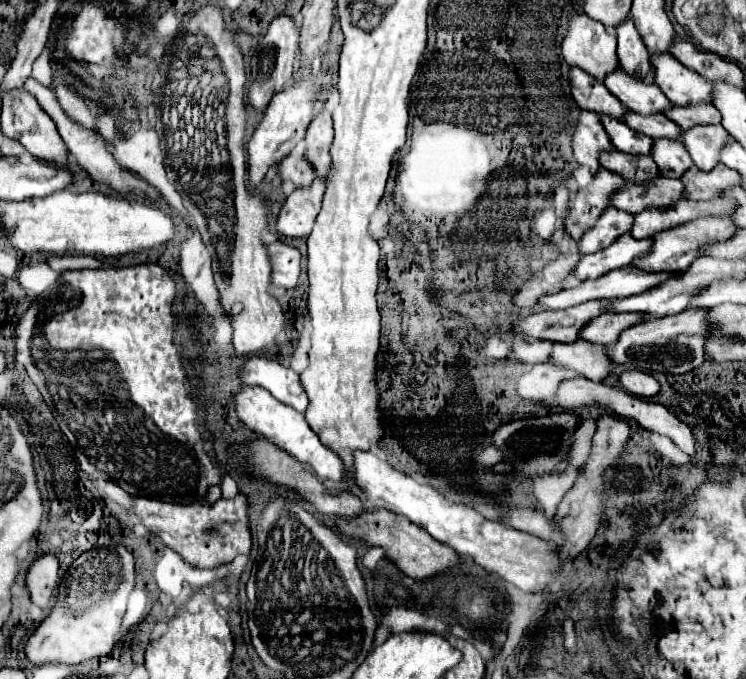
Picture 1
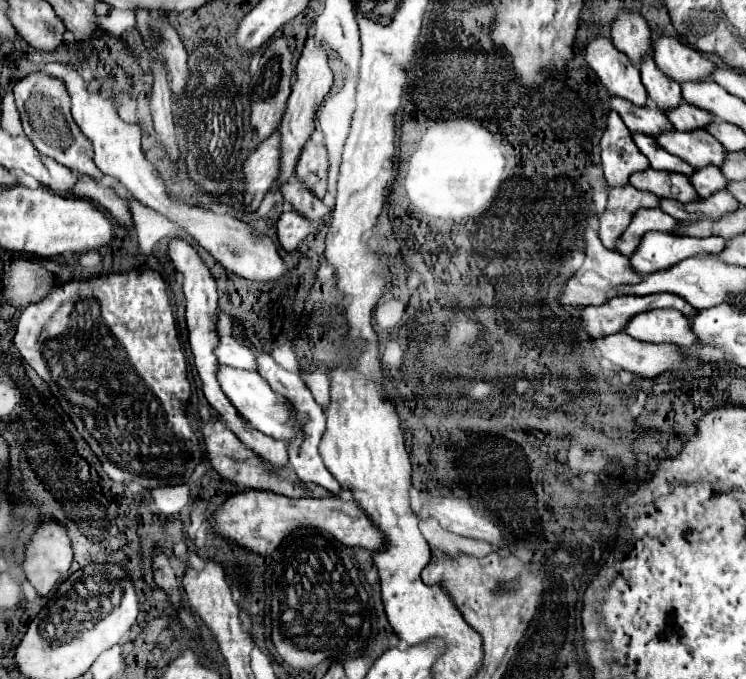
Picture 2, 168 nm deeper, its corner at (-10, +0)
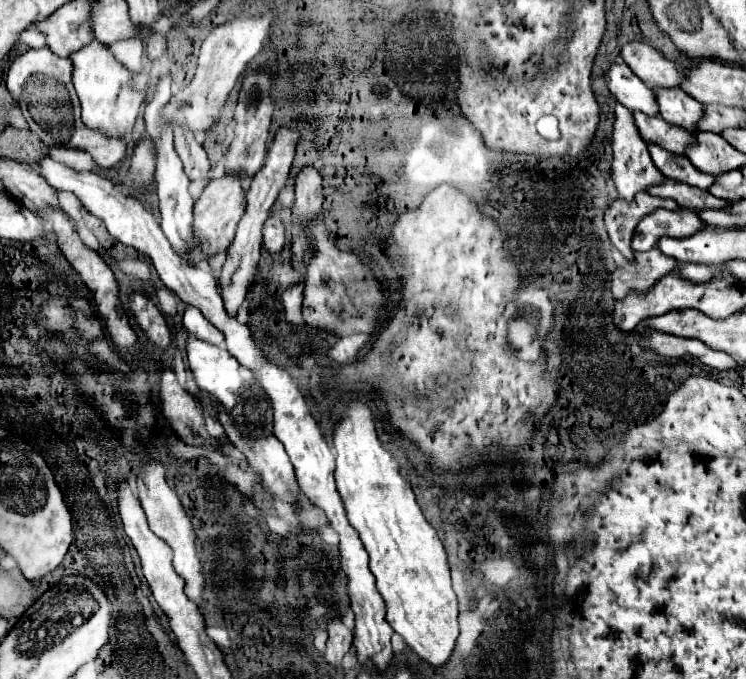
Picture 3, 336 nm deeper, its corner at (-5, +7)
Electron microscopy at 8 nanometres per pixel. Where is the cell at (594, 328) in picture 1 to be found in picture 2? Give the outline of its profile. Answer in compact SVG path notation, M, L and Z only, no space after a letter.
M652 309L638 313L628 321L624 333L646 343L674 343L680 347L696 347L690 321L676 309Z

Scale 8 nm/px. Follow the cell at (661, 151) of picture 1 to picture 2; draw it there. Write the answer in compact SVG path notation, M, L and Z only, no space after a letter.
M718 167L694 169L690 181L692 181L692 187L696 189L696 193L698 193L700 197L708 197L710 193L714 193L714 191L718 191L718 189L724 189L726 183L728 183Z

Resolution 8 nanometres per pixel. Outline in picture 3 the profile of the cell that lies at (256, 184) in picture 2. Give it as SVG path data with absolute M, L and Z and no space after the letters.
M223 176L219 180L211 180L207 188L201 192L201 196L195 200L193 206L193 226L195 226L195 238L199 238L199 250L191 250L191 254L183 254L185 260L191 262L191 266L199 266L201 262L209 262L219 252L225 252L235 236L237 222L243 216L245 210L245 192L249 188L249 180L245 176Z

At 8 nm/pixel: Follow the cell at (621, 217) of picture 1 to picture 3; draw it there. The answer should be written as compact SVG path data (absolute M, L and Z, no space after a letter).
M659 208L647 214L639 222L637 234L633 238L633 250L651 250L655 248L655 242L663 236L689 238L691 234L697 234L699 230L705 230L705 228L707 224L703 224L695 212L687 212L683 208L675 212Z

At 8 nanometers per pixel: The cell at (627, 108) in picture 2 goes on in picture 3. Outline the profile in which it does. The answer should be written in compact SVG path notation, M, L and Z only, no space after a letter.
M635 112L635 124L637 124L645 142L657 144L671 154L685 156L687 146L695 144L695 138L691 132L687 132L681 126L665 122L661 116L653 118L653 116L647 116L643 112Z

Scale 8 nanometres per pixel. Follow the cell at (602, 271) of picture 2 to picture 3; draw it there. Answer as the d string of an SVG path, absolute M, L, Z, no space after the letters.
M655 248L649 252L635 252L635 260L621 266L621 286L613 284L613 296L623 300L631 292L647 292L657 278L675 272L675 266L679 266L679 262L659 254Z

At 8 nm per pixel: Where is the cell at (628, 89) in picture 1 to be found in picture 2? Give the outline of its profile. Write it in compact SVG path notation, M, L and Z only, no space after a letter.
M684 101L678 107L672 107L672 109L664 111L664 115L668 117L668 121L672 121L674 129L678 129L678 131L700 129L712 119L712 115L708 111L702 111L702 109L698 109L694 105L688 105Z

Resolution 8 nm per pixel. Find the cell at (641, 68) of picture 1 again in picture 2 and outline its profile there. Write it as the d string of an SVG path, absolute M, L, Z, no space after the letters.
M642 57L638 63L638 69L642 73L642 83L648 91L648 95L652 97L652 101L660 107L660 109L672 109L676 105L680 105L680 85L676 81L670 81L668 75L664 75L660 71L660 67L652 61L652 57Z

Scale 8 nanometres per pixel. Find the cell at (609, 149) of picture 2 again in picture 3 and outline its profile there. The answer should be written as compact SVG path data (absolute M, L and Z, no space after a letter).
M617 104L615 108L615 126L613 126L613 180L619 196L627 202L631 202L631 198L635 198L637 192L643 192L655 184L665 182L663 174L659 174L659 170L651 162L647 144L643 142L643 138L639 138L639 130L635 130L633 112L621 104Z

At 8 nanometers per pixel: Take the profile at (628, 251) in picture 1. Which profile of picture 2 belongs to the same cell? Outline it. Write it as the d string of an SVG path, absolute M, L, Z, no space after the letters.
M650 231L640 237L640 245L628 257L630 267L636 273L652 273L660 269L668 269L674 263L696 257L696 255L710 255L720 253L724 249L724 239L720 237L676 237L662 231Z

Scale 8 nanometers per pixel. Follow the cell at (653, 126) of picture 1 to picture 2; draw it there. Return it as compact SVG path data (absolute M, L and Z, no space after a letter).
M704 129L658 133L656 141L692 167L720 165L724 161L724 147L710 133L704 133Z

